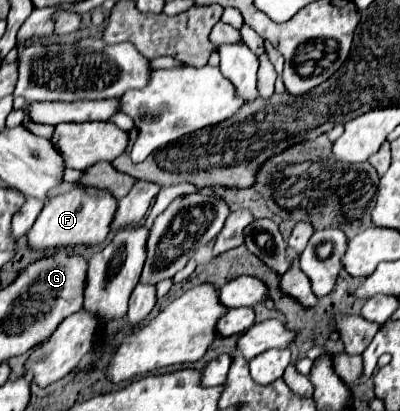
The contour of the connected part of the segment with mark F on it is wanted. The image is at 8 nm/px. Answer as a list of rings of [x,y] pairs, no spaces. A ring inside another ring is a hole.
[[[72,189],[64,195],[58,195],[44,205],[36,223],[28,231],[28,243],[34,249],[48,249],[58,245],[80,245],[80,243],[100,245],[110,233],[110,223],[114,219],[116,205],[118,201],[110,193],[90,195],[82,189]]]

